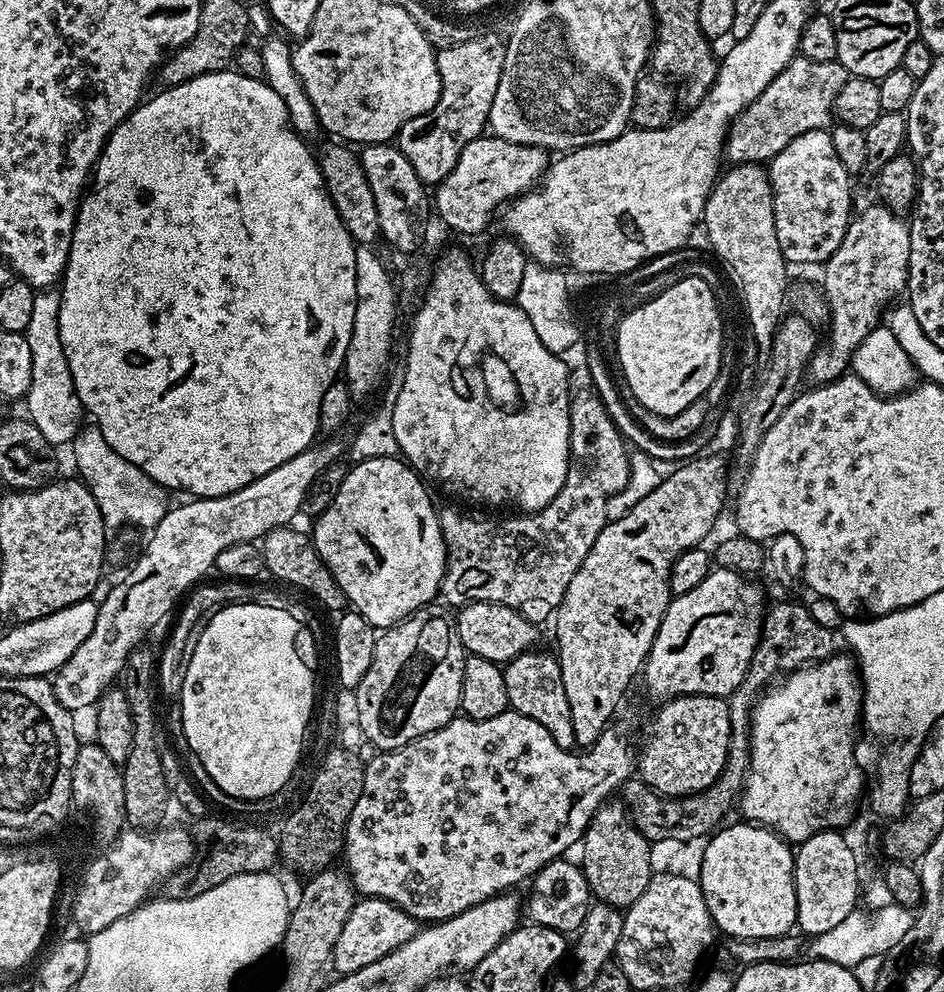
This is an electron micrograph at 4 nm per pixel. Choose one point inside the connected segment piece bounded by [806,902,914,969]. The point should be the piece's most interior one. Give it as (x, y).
(859, 936)

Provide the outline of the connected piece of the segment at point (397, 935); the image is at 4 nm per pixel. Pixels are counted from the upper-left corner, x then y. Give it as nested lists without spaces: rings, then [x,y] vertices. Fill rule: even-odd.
[[[371,898],[357,899],[350,910],[350,918],[346,918],[346,926],[342,926],[342,934],[332,948],[332,960],[336,964],[337,973],[347,974],[362,970],[362,966],[370,966],[370,962],[378,962],[386,954],[398,950],[418,931],[418,921],[412,916],[385,900]]]

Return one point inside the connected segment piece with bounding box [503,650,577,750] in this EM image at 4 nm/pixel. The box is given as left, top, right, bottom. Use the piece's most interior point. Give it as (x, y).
(534, 687)

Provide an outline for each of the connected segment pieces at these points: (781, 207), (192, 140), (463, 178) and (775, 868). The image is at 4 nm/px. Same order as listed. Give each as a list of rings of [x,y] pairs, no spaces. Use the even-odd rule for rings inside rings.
[[[814,131],[794,138],[770,161],[767,171],[772,184],[778,245],[787,263],[823,265],[842,246],[854,216],[853,181],[834,150],[831,131]]]
[[[232,71],[202,74],[181,84],[165,87],[160,90],[164,92],[158,93],[153,100],[145,99],[109,134],[108,141],[100,151],[100,159],[96,161],[90,187],[81,199],[76,213],[72,245],[62,277],[64,288],[59,289],[61,313],[58,314],[58,334],[61,335],[62,350],[65,351],[66,362],[69,363],[74,390],[81,399],[81,406],[85,413],[89,417],[93,416],[91,419],[100,428],[103,437],[126,462],[140,468],[163,489],[177,488],[180,492],[189,492],[187,495],[192,498],[214,498],[225,496],[234,490],[242,490],[242,486],[262,478],[262,474],[270,474],[274,466],[282,466],[282,462],[290,462],[290,458],[302,454],[302,450],[313,447],[315,440],[312,439],[315,438],[316,432],[321,431],[318,406],[322,406],[322,394],[326,394],[328,387],[337,383],[341,375],[344,359],[350,346],[350,334],[354,330],[354,310],[356,309],[356,250],[358,245],[346,230],[342,218],[338,218],[338,210],[334,210],[334,202],[328,197],[328,191],[324,189],[324,179],[320,173],[317,157],[304,145],[307,144],[305,137],[301,136],[288,120],[286,102],[282,102],[282,98],[278,98],[278,94],[274,94],[274,90],[270,90],[270,86],[265,84],[263,79],[256,77],[255,80],[252,76],[243,76],[240,72]]]
[[[485,134],[472,140],[460,152],[458,162],[442,183],[434,188],[434,212],[444,219],[448,228],[464,236],[476,236],[492,220],[501,206],[532,191],[543,181],[550,165],[545,149],[512,144],[495,134]]]
[[[751,822],[739,823],[732,825],[729,823],[727,826],[711,833],[710,839],[707,841],[709,844],[705,846],[704,853],[700,856],[698,883],[702,894],[706,898],[706,906],[712,915],[712,923],[719,931],[721,928],[725,932],[725,937],[737,940],[757,940],[758,938],[774,938],[775,936],[789,935],[796,928],[796,891],[794,890],[794,870],[792,869],[794,863],[793,849],[790,847],[789,841],[785,840],[782,836],[776,835],[775,831],[771,828],[762,828],[760,825]]]

